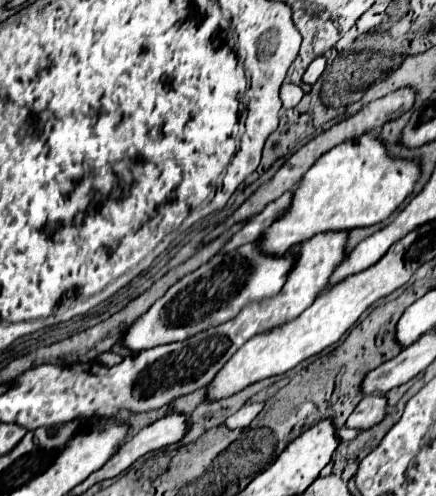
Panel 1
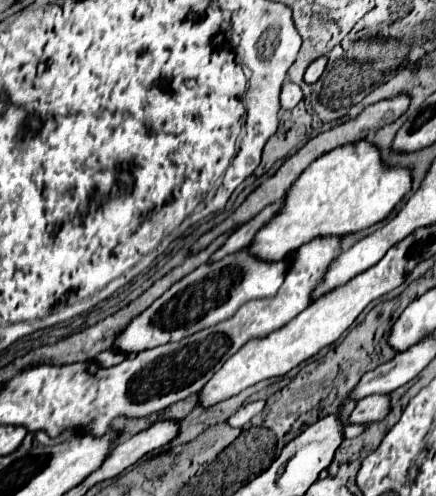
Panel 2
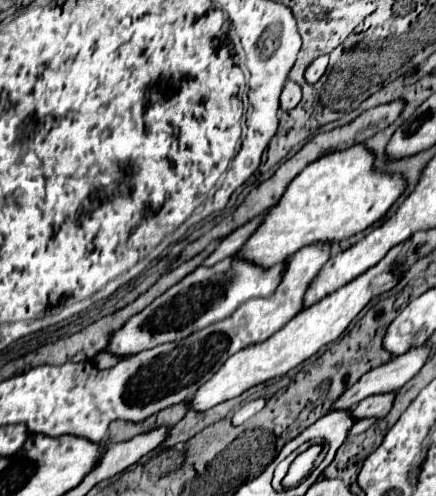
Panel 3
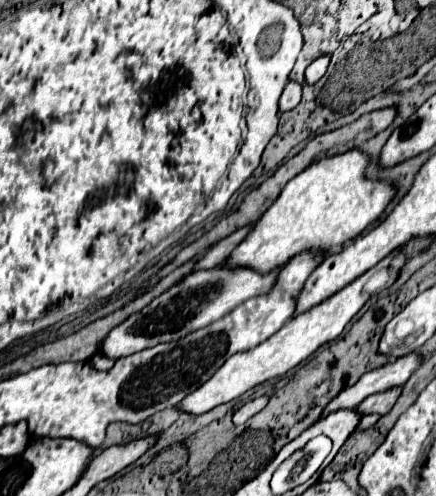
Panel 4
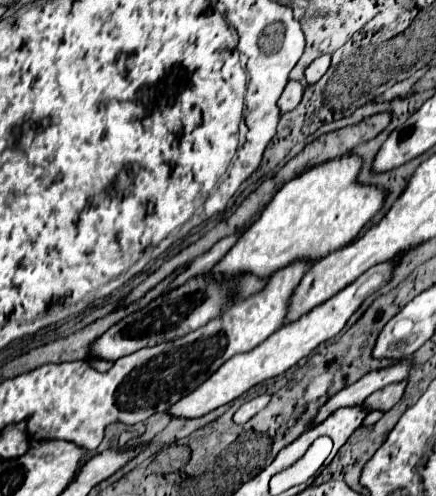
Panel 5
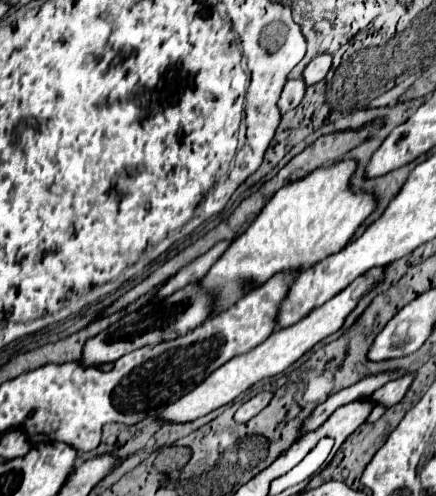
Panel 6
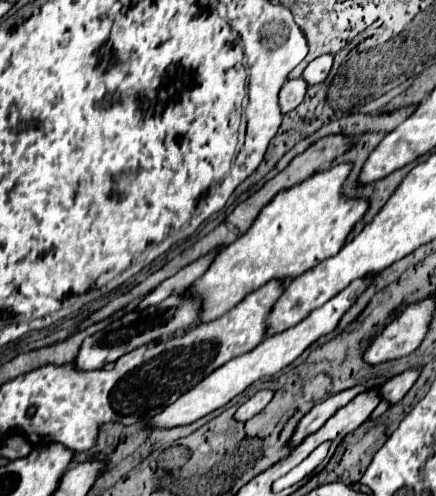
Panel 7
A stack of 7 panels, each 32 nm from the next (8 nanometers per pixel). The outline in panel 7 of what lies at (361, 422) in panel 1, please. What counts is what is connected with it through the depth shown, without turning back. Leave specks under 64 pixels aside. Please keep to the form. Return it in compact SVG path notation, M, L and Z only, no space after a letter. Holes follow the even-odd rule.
M408 368L408 370L404 370L402 374L392 376L392 378L386 380L386 382L382 384L382 388L380 388L382 398L390 400L392 404L400 402L402 396L404 396L404 394L412 388L412 384L418 380L418 376L420 376L420 368Z

